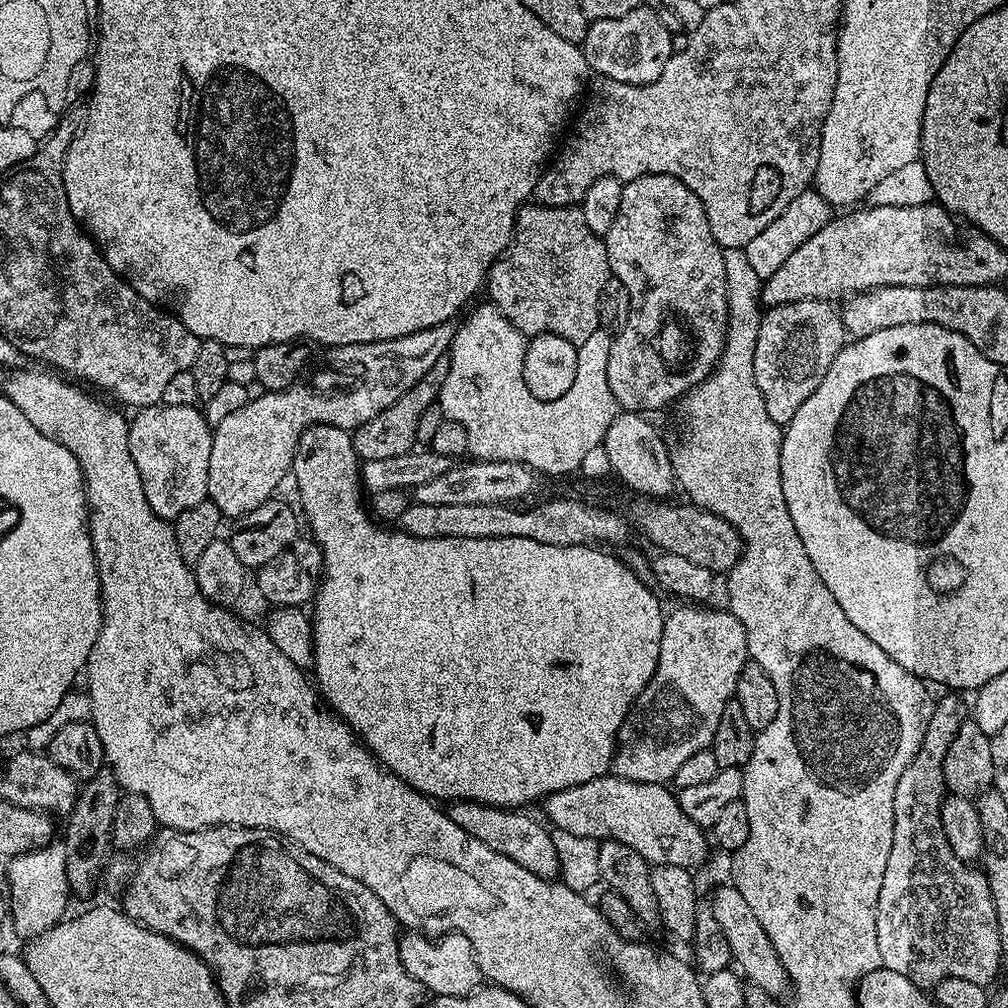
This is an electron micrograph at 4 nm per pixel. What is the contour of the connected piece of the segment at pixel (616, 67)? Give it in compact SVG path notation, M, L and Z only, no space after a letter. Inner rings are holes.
M644 4L622 17L591 21L582 45L589 69L601 75L615 75L618 81L647 84L648 48L644 44L650 42L652 36L658 37L658 30L663 30L666 26L663 17L660 18ZM633 66L637 70L635 76Z

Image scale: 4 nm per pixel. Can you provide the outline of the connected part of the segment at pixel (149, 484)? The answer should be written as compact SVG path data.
M158 403L139 409L133 416L136 417L131 417L128 426L130 458L134 458L134 466L138 466L146 502L150 502L150 510L154 510L158 518L176 521L180 514L208 499L213 429L196 406Z

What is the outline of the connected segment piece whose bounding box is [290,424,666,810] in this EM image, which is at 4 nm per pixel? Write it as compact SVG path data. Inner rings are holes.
M315 424L307 428L300 436L292 459L290 476L296 479L296 492L300 495L298 508L303 519L308 519L312 527L311 539L320 545L320 553L324 556L324 571L310 608L310 668L316 671L314 684L323 703L350 725L364 747L388 771L415 792L436 802L473 800L495 808L520 810L528 806L524 804L543 801L552 792L566 790L570 786L582 786L582 782L590 782L605 775L612 765L612 755L616 753L618 730L658 666L658 650L666 612L660 609L660 600L648 589L649 585L636 577L619 555L611 556L608 553L611 551L600 546L546 546L542 542L534 542L534 538L418 538L409 532L385 526L377 522L366 507L360 482L360 466L352 432L329 424ZM580 616L582 622L584 618L586 622L588 618L594 622L598 636L594 638L592 646L586 642L580 646L580 636L576 636L574 630L576 618L580 622Z

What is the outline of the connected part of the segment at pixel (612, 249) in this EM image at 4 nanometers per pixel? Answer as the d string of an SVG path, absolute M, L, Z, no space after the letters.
M650 174L642 178L634 178L623 185L618 214L606 235L606 243L608 267L611 275L615 279L617 276L617 281L621 285L632 284L632 280L636 280L636 288L644 288L640 280L652 280L654 284L659 285L660 296L666 296L668 291L674 292L674 299L683 308L683 319L689 329L700 324L702 328L706 326L706 332L710 330L710 352L706 352L706 364L695 363L700 358L702 338L698 330L690 330L690 359L687 363L692 368L692 372L688 372L688 376L692 376L692 381L699 384L712 373L716 363L720 361L728 329L726 265L722 262L724 249L710 230L710 222L706 218L706 210L702 202L698 202L695 194L673 176Z

